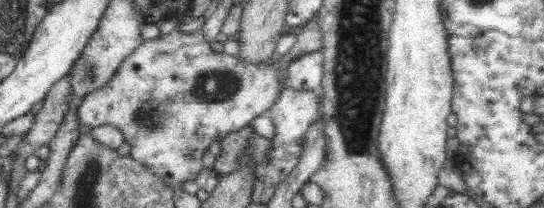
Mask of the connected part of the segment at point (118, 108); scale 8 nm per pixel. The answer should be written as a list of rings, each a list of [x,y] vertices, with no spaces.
[[[176,28],[170,34],[161,38],[152,38],[148,39],[148,41],[140,42],[130,52],[130,55],[125,55],[124,59],[120,60],[117,70],[112,74],[112,77],[102,87],[96,88],[84,95],[84,99],[78,103],[78,107],[75,109],[75,116],[80,125],[84,124],[96,127],[103,123],[110,123],[120,128],[124,132],[124,141],[131,143],[130,154],[132,154],[132,157],[140,160],[142,164],[146,165],[146,168],[150,168],[152,172],[160,175],[162,182],[170,184],[174,188],[174,191],[176,191],[181,187],[183,181],[186,181],[186,179],[195,179],[196,174],[202,173],[204,170],[202,154],[208,148],[212,139],[216,137],[221,139],[229,131],[236,131],[245,125],[252,125],[255,117],[258,117],[262,113],[268,113],[269,109],[281,97],[283,89],[288,86],[287,81],[286,83],[282,82],[282,77],[284,77],[284,74],[280,72],[280,68],[270,60],[248,62],[248,60],[242,60],[238,56],[226,54],[224,51],[215,53],[210,49],[209,44],[204,41],[200,30],[190,33],[190,35],[182,35]]]

